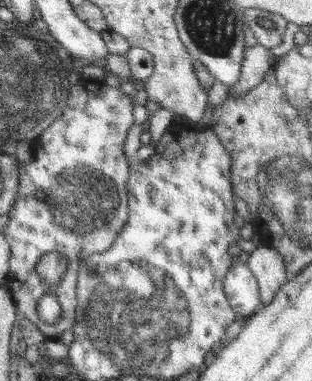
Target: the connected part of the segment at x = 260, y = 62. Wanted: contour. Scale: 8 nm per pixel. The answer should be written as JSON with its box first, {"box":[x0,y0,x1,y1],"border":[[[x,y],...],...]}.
{"box":[229,44,274,100],"border":[[[257,44],[245,50],[244,63],[241,65],[239,80],[229,87],[230,100],[238,93],[246,93],[257,86],[274,69],[274,62],[269,48]]]}

